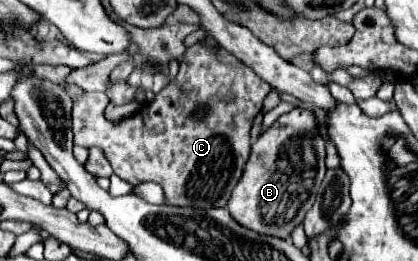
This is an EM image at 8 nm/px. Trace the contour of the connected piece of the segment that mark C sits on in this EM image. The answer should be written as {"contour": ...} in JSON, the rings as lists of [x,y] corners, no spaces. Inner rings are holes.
{"contour":[[[206,36],[204,42],[198,42],[186,50],[176,78],[162,88],[152,102],[142,104],[136,116],[128,116],[118,122],[106,120],[104,110],[109,98],[103,92],[86,92],[76,98],[72,108],[74,146],[102,148],[114,168],[114,174],[130,184],[138,184],[142,180],[158,182],[164,188],[164,198],[170,206],[192,206],[204,210],[220,208],[228,204],[230,194],[244,172],[250,156],[250,130],[256,114],[262,110],[262,100],[270,90],[270,84],[266,84],[252,68],[240,62],[234,54],[226,52],[218,42],[214,42],[214,38]],[[200,104],[206,104],[210,114],[204,120],[194,120],[192,112]]]}

